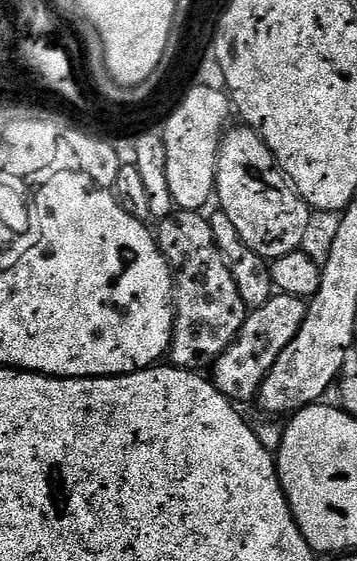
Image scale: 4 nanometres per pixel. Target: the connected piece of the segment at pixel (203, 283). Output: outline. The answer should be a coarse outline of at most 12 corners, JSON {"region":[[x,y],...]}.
{"region":[[181,209],[157,225],[175,282],[169,361],[207,371],[247,304],[211,222]]}

